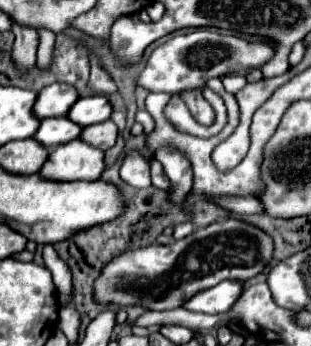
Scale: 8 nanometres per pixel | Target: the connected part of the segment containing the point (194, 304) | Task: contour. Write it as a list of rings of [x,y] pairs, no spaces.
[[[224,280],[218,286],[198,292],[196,296],[192,296],[186,304],[182,304],[188,310],[194,312],[204,312],[204,314],[222,314],[228,312],[234,302],[238,300],[238,296],[244,290],[244,282],[238,280]]]

